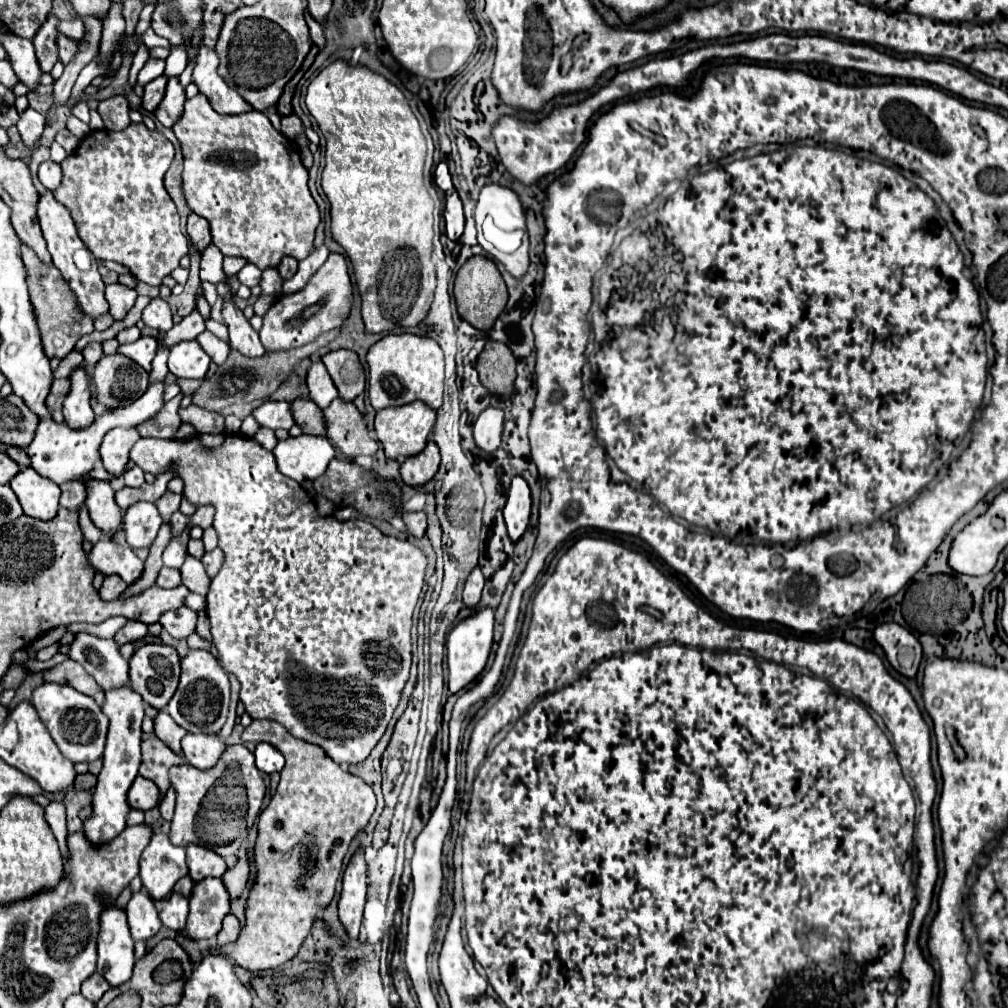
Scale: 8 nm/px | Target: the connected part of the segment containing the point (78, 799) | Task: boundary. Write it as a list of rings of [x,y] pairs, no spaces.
[[[67,792],[65,802],[67,806],[67,834],[75,834],[77,832],[77,812],[91,804],[91,792]]]

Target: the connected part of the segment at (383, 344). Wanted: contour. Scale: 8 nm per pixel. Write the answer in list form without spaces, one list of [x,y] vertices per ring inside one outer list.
[[[399,334],[385,336],[371,346],[367,354],[369,364],[369,402],[375,410],[405,406],[409,402],[421,400],[433,410],[443,402],[443,350],[433,338]]]

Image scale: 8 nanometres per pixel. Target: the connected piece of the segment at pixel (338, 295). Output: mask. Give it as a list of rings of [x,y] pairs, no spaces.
[[[329,254],[327,262],[317,270],[317,274],[307,282],[301,292],[281,296],[271,310],[263,316],[263,328],[259,332],[261,342],[267,352],[289,350],[313,342],[317,336],[329,332],[343,324],[351,308],[351,278],[347,272],[347,260],[341,254]]]

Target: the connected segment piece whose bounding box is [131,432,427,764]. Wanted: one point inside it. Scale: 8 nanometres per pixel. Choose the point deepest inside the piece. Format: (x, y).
(299, 595)

